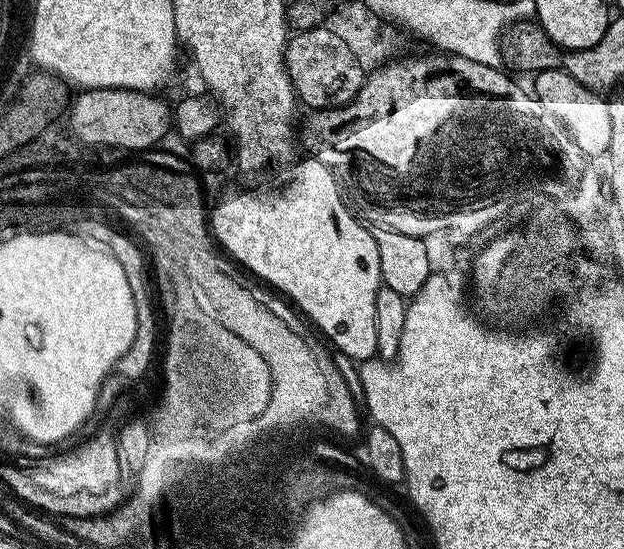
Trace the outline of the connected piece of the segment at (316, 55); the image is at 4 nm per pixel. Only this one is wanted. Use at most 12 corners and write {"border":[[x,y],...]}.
{"border":[[327,25],[296,30],[283,60],[304,108],[343,107],[365,70]]}

